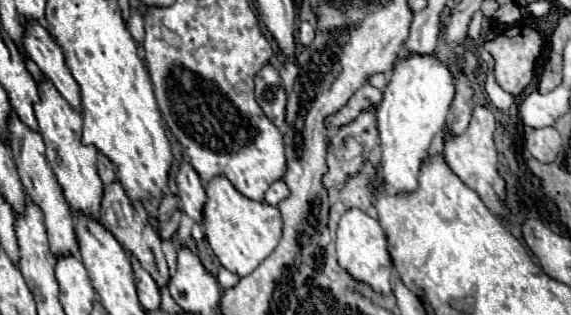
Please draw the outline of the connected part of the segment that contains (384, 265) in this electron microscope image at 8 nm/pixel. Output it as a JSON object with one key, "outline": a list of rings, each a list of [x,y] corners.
{"outline":[[[350,208],[338,224],[336,232],[336,254],[338,262],[348,274],[356,280],[362,280],[370,284],[376,292],[380,294],[390,294],[390,274],[392,274],[392,260],[390,260],[390,246],[388,246],[388,236],[380,222],[376,218],[370,218],[366,212],[360,208]]]}

